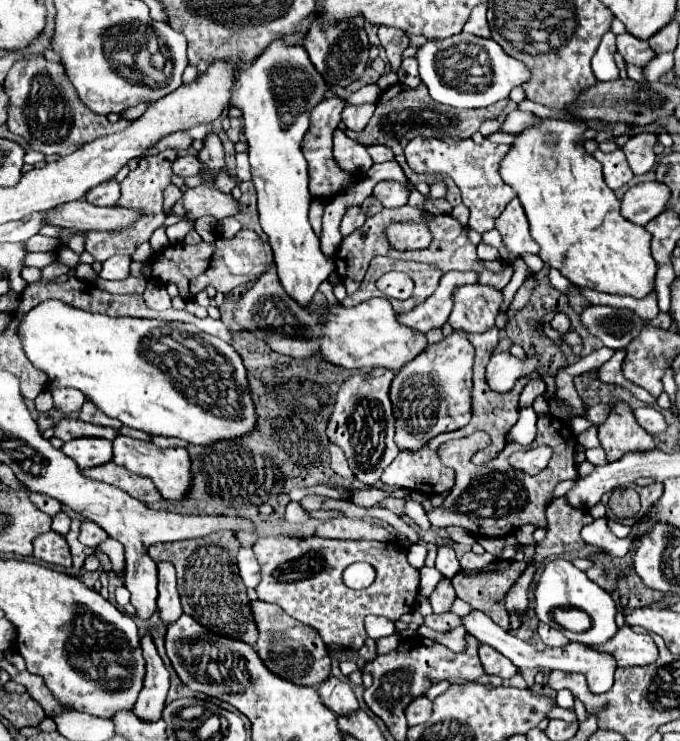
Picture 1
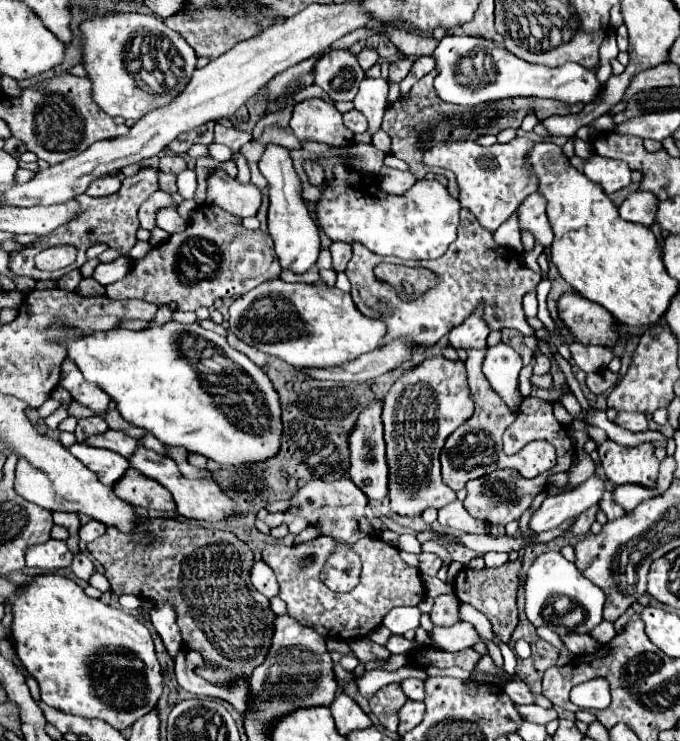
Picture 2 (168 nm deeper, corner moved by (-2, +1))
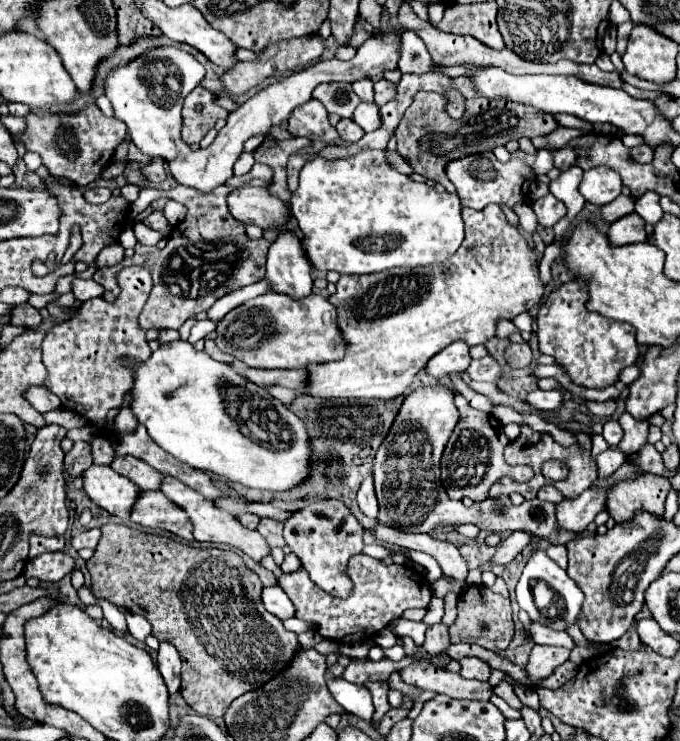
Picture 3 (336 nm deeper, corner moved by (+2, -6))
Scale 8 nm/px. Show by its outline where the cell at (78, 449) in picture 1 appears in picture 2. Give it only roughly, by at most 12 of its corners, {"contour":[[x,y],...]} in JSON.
{"contour":[[75,443],[69,451],[113,487],[129,461],[107,449]]}

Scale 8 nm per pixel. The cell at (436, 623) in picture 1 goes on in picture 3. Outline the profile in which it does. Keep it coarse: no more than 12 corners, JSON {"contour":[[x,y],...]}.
{"contour":[[509,682],[493,690],[511,708],[521,712],[521,702]]}

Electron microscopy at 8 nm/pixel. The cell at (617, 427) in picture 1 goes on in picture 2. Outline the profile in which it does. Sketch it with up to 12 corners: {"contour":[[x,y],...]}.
{"contour":[[603,441],[597,451],[615,485],[655,487],[659,461],[653,444],[621,447]]}

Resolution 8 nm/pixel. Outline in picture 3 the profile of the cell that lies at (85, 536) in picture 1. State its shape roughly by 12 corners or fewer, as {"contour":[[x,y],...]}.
{"contour":[[99,528],[73,536],[75,550],[95,548],[101,536]]}

